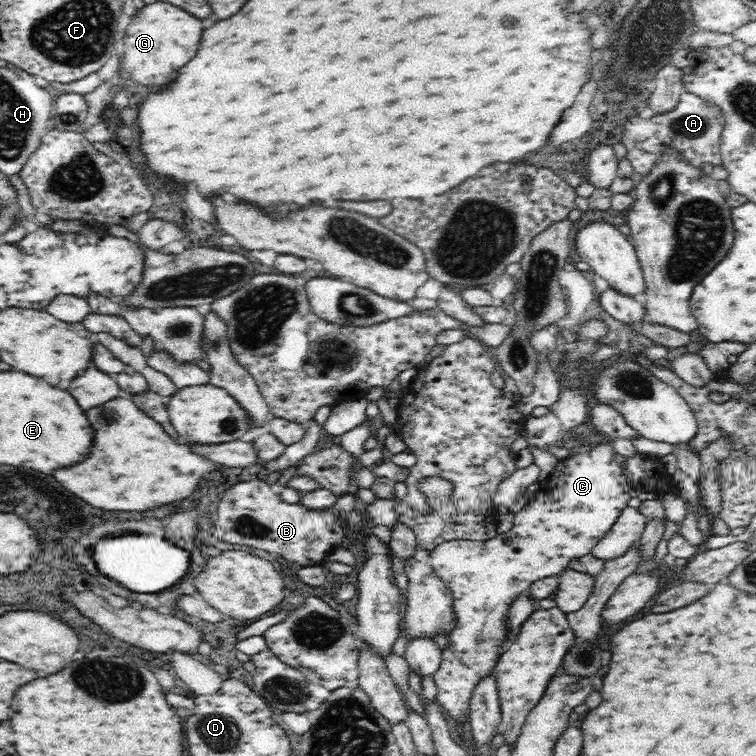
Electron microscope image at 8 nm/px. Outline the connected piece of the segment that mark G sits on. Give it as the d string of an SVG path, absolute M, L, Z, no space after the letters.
M166 1L145 4L131 16L123 33L124 53L120 55L123 67L131 79L140 84L164 82L166 76L196 56L202 30L204 22L178 5Z

